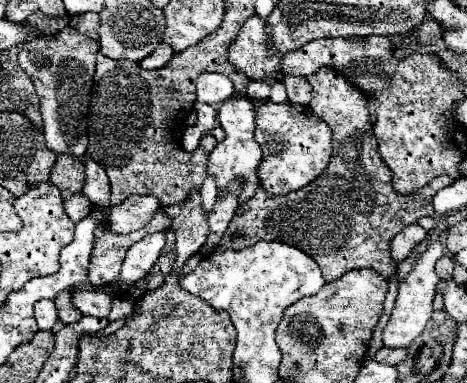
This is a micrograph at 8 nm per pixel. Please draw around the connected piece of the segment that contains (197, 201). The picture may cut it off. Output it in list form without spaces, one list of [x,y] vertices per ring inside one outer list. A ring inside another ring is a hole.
[[[190,192],[188,200],[184,204],[174,204],[170,208],[164,208],[166,214],[172,218],[170,228],[176,232],[176,244],[178,244],[178,260],[175,260],[172,272],[177,271],[184,262],[200,250],[200,246],[206,242],[210,228],[208,228],[208,214],[202,208],[200,192]]]

